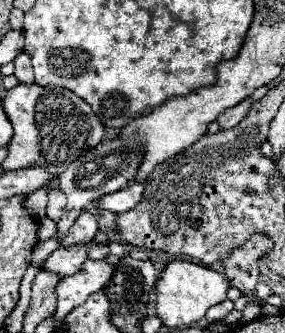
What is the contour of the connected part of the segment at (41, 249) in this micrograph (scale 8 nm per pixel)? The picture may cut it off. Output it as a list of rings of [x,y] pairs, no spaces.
[[[53,235],[51,239],[37,243],[35,251],[33,251],[33,263],[41,269],[41,263],[45,261],[45,257],[49,257],[57,249],[57,245],[59,245],[59,235]]]

